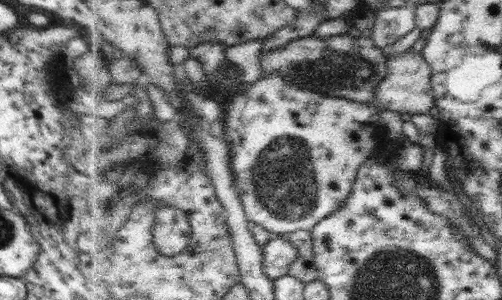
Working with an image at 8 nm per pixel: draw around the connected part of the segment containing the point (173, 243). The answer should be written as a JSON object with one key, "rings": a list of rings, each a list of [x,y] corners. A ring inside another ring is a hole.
{"rings":[[[161,207],[156,222],[156,244],[165,255],[177,256],[193,242],[193,227],[188,213],[177,207]]]}

